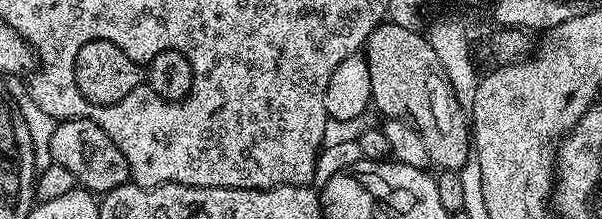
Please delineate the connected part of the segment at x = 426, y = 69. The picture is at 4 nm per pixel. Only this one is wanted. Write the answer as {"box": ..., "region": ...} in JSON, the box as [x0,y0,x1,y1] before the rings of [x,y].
{"box":[365,20,473,172],"region":[[[387,20],[378,26],[367,38],[365,57],[369,68],[371,81],[371,102],[374,109],[384,119],[396,118],[408,122],[421,136],[425,149],[429,151],[429,160],[440,171],[454,170],[456,172],[468,165],[473,154],[473,135],[469,125],[469,114],[457,104],[457,96],[447,79],[447,73],[441,68],[441,60],[433,53],[433,48],[426,37],[418,29],[401,27],[397,23]]]}

